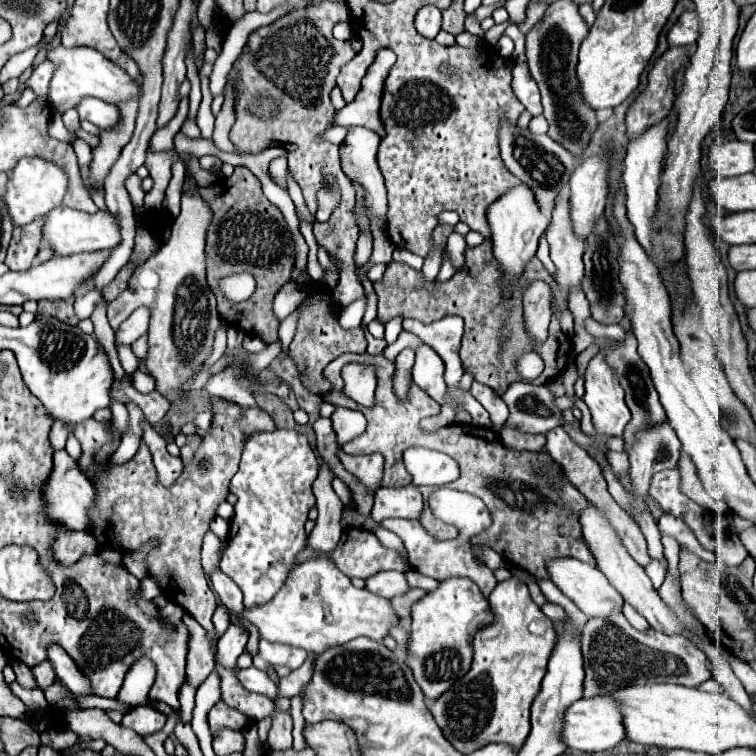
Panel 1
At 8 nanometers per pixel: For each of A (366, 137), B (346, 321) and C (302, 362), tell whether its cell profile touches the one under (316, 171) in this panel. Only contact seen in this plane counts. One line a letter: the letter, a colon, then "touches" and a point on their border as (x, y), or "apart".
A: touches (341, 164)
B: touches (352, 302)
C: touches (333, 300)

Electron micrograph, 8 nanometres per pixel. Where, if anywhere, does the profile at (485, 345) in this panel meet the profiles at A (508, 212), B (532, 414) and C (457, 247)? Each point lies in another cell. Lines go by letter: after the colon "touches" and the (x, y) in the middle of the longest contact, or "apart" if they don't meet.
A: touches (495, 257)
B: touches (510, 385)
C: touches (464, 259)

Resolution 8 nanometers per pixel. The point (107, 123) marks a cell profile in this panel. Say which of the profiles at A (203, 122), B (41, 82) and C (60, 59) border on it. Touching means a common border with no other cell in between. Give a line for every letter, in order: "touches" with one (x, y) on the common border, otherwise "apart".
A: apart
B: apart
C: touches (98, 99)

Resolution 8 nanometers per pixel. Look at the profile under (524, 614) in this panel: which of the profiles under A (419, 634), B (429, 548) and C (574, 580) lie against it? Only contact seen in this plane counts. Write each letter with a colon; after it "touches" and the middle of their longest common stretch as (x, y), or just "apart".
A: touches (473, 652)
B: touches (493, 589)
C: apart

